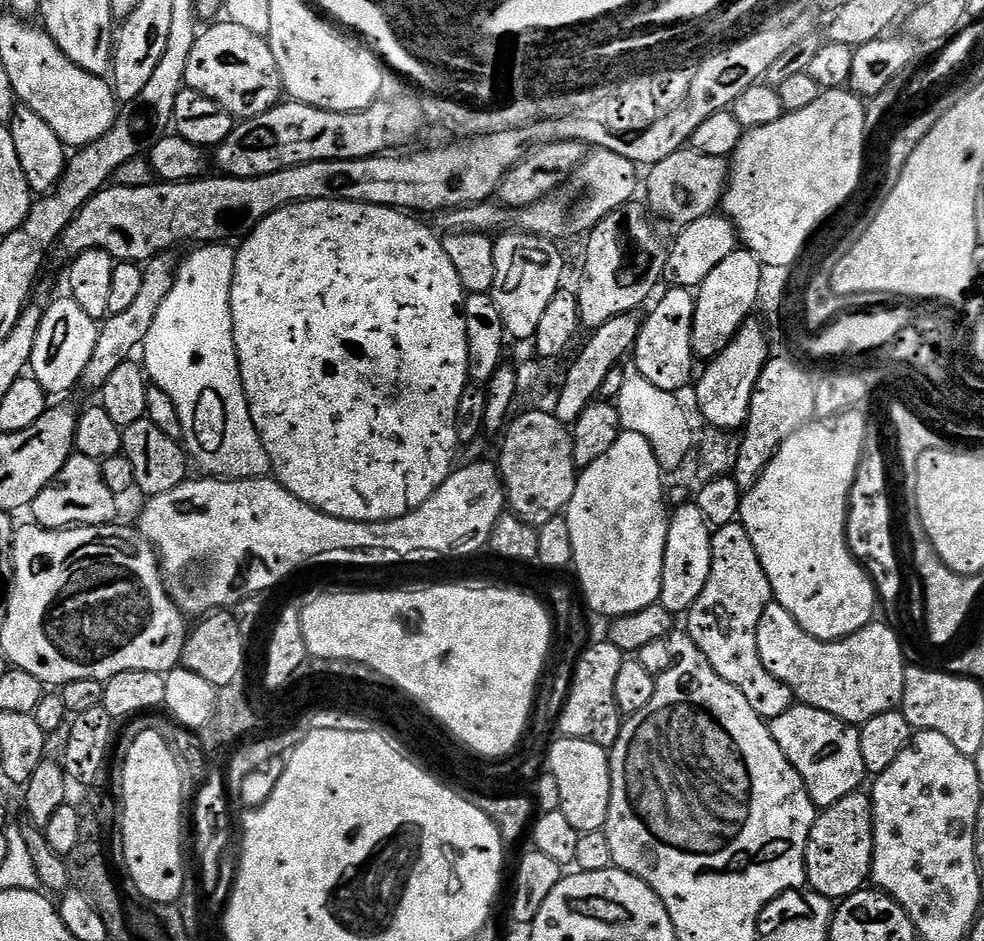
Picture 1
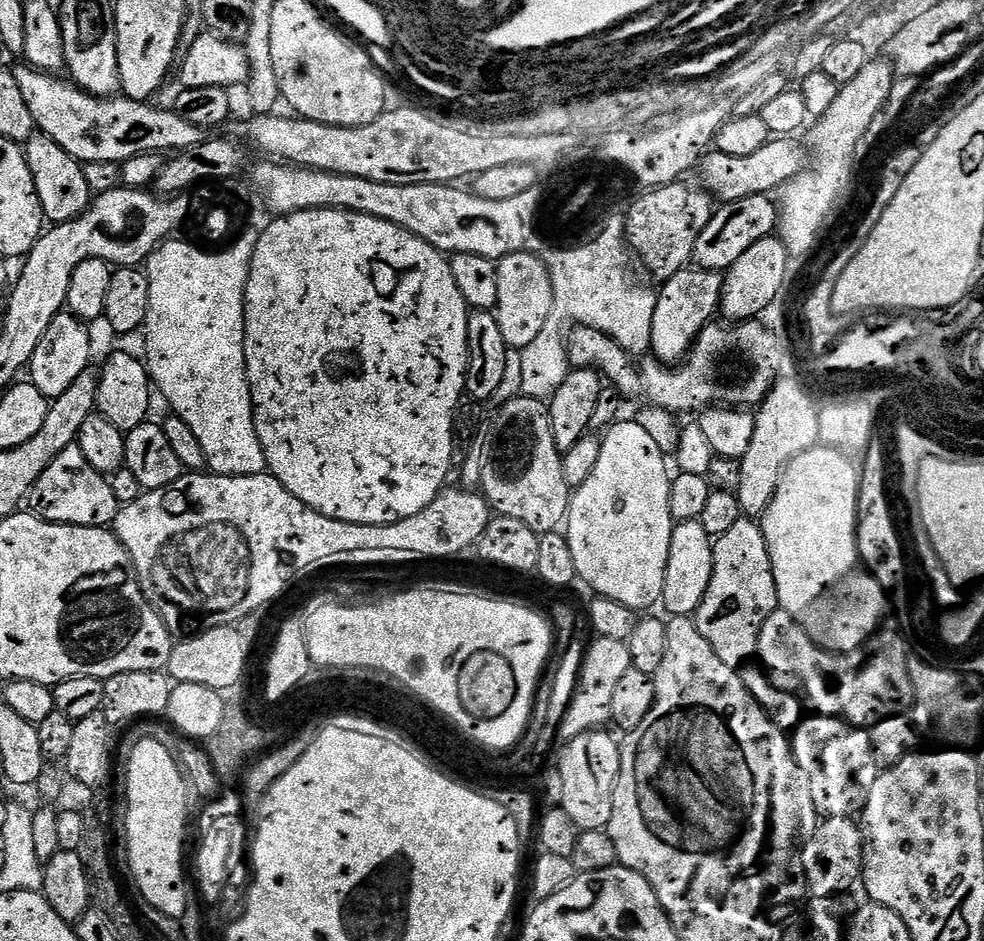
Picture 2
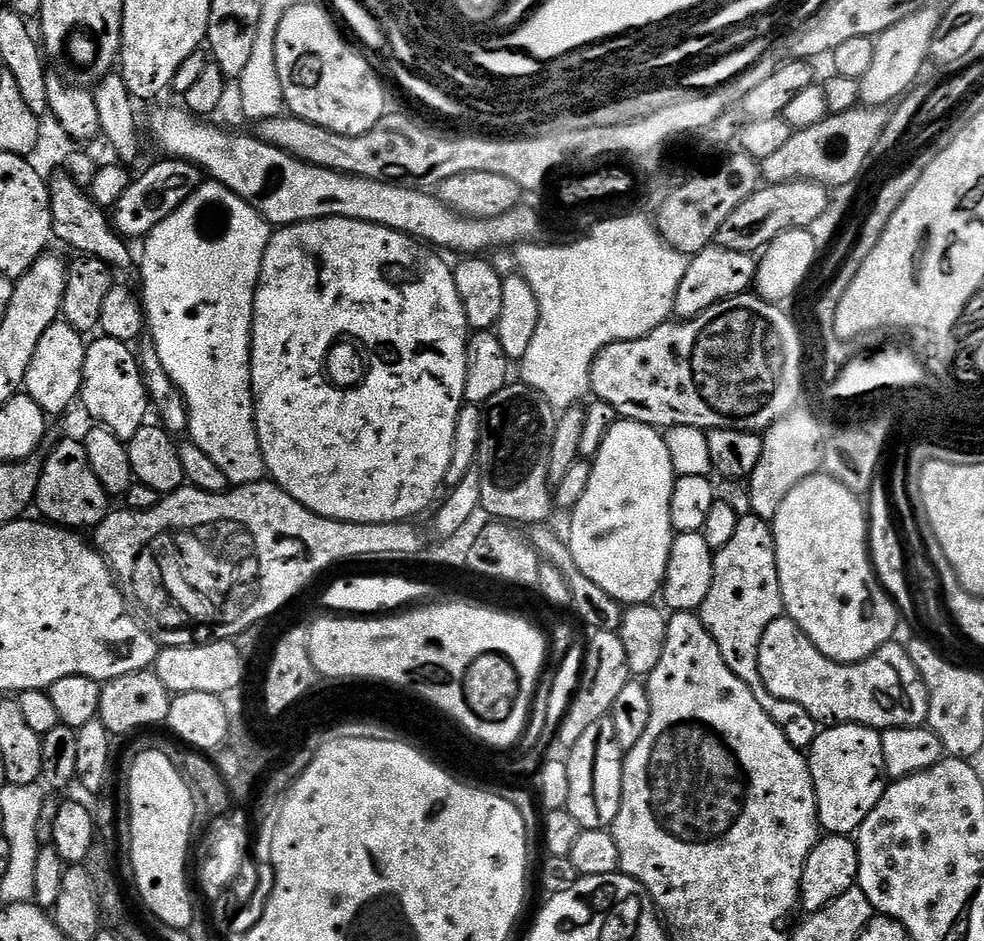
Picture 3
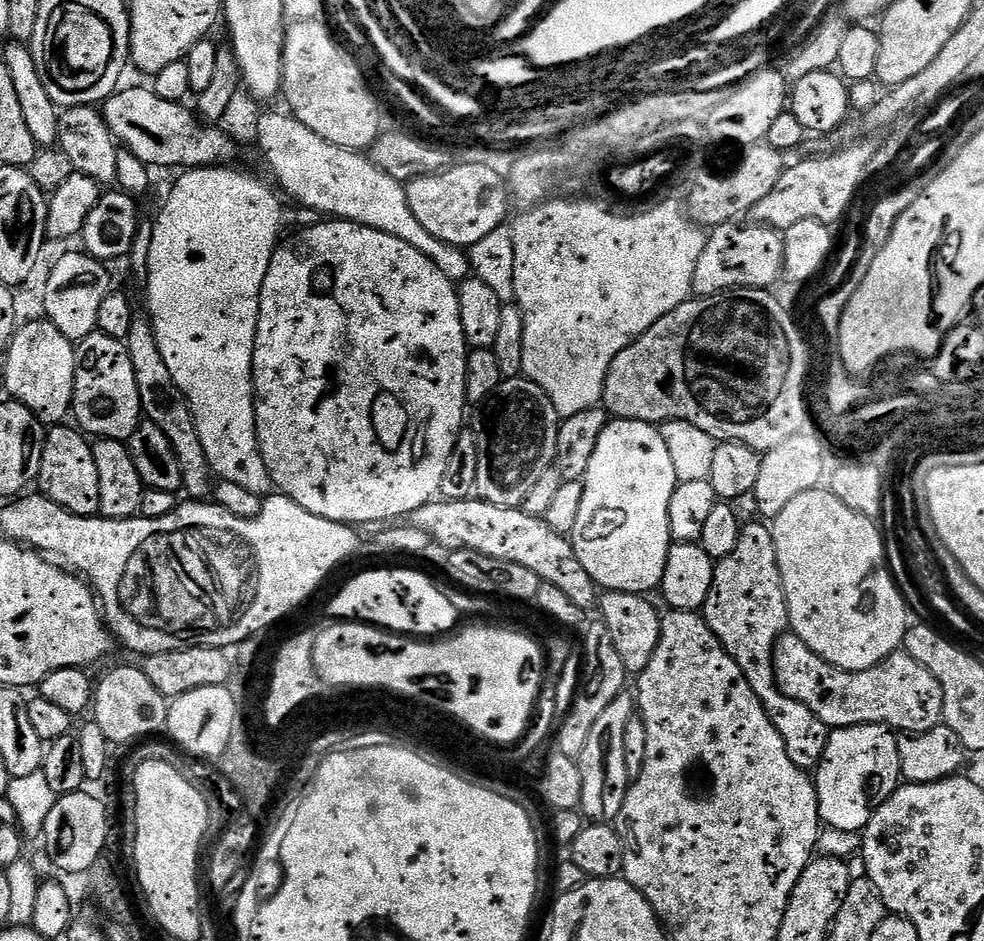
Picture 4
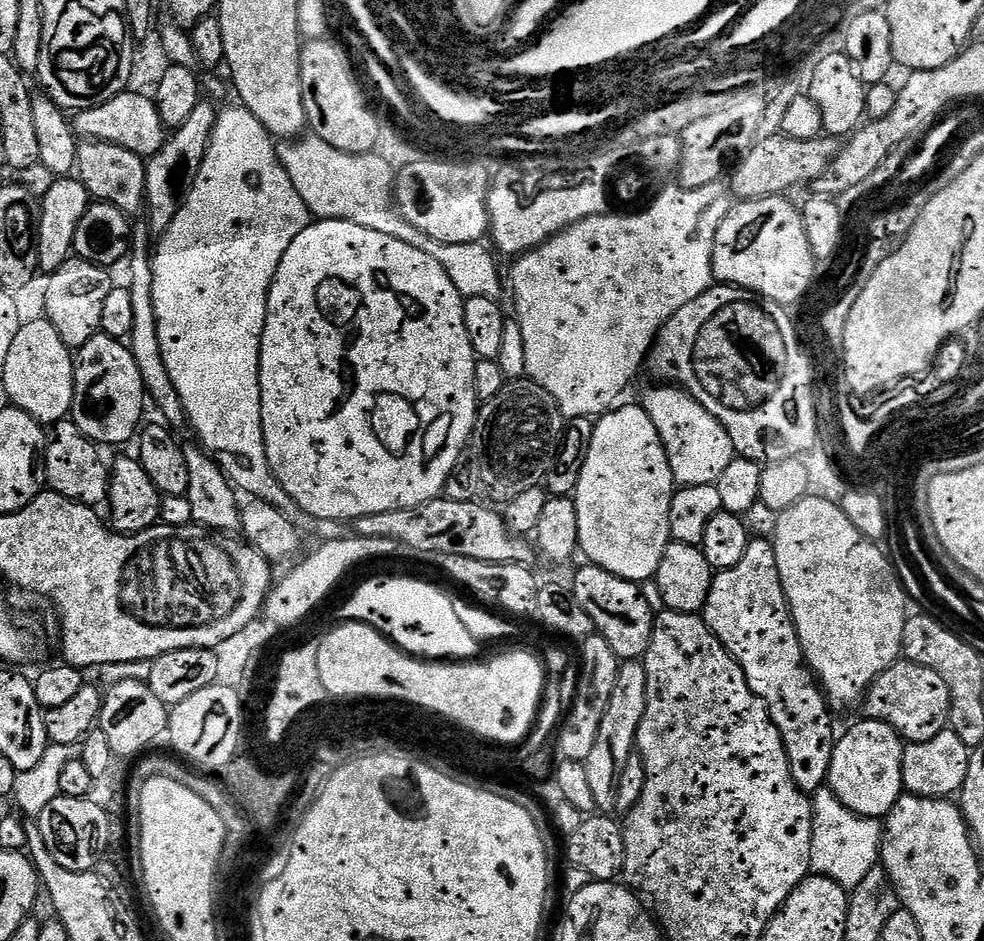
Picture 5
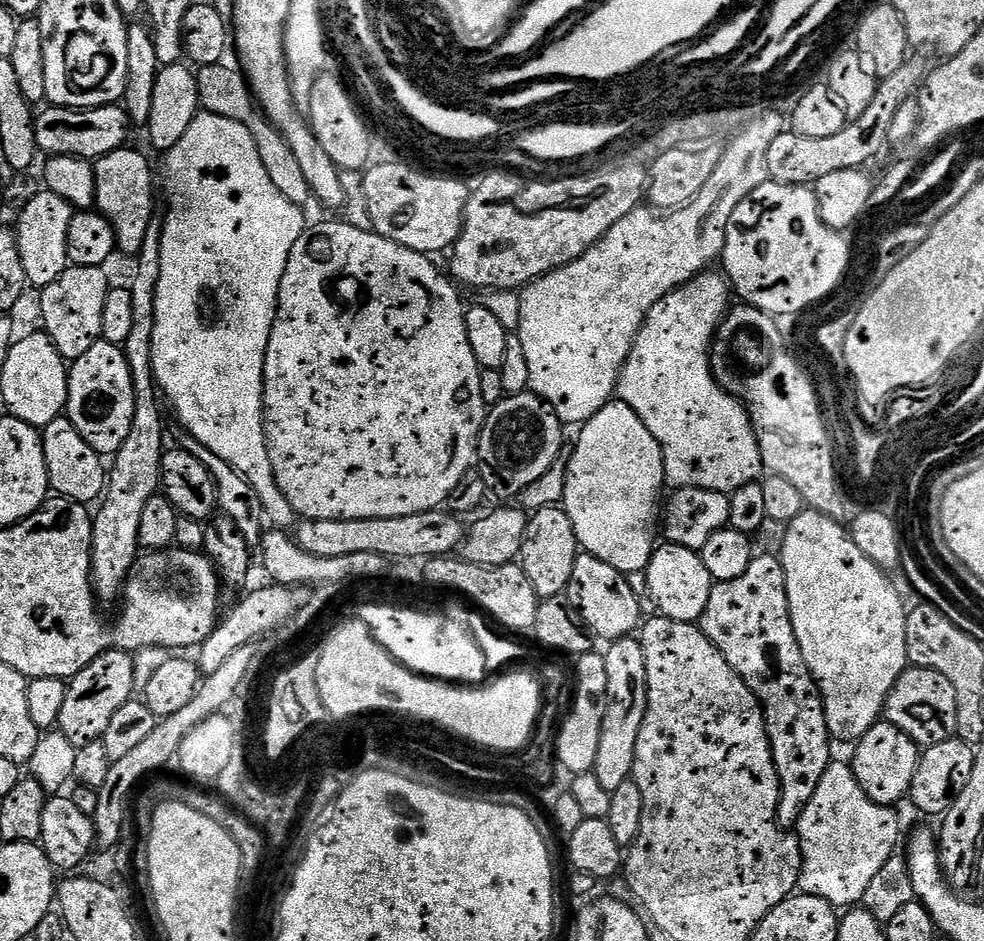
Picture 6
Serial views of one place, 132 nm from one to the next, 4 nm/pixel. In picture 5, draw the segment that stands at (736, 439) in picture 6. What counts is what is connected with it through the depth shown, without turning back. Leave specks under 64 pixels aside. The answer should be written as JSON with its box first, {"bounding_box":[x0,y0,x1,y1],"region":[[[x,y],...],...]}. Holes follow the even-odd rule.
{"bounding_box":[642,386,737,488],"region":[[[675,386],[656,387],[660,388],[652,388],[645,394],[642,407],[645,414],[650,418],[650,422],[654,422],[654,430],[658,430],[660,441],[666,450],[666,458],[670,462],[672,477],[676,479],[677,485],[685,488],[702,486],[703,484],[715,484],[718,478],[722,478],[722,474],[726,471],[726,466],[730,466],[730,462],[737,459],[736,447],[730,438],[730,434],[726,434],[722,422],[718,422],[718,418],[714,418],[714,414],[710,414],[705,410],[684,389]]]}

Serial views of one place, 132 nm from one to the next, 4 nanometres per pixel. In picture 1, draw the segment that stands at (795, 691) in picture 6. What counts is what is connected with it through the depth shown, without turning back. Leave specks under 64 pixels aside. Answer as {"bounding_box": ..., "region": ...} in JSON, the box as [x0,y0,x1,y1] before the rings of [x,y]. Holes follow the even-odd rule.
{"bounding_box":[686,522,797,722],"region":[[[737,522],[715,529],[712,533],[710,578],[706,578],[706,587],[702,589],[702,594],[698,594],[698,602],[694,602],[694,606],[686,613],[686,631],[698,650],[706,654],[706,662],[710,662],[710,666],[714,666],[714,670],[718,670],[718,674],[730,682],[730,686],[743,694],[754,709],[754,714],[758,714],[765,722],[782,718],[782,714],[786,714],[786,710],[797,703],[790,686],[786,686],[786,682],[778,682],[778,678],[774,678],[774,674],[762,666],[762,658],[758,654],[758,622],[762,619],[762,610],[766,610],[773,600],[770,578],[766,570],[762,570],[758,550],[754,550],[754,542],[750,542],[750,534],[746,534],[743,524]]]}

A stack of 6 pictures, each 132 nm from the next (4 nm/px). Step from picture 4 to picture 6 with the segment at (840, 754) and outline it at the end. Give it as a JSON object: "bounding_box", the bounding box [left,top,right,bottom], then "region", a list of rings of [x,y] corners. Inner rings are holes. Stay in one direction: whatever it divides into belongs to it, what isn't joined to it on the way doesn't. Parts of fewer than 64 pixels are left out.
{"bounding_box":[850,722,921,806],"region":[[[881,722],[874,725],[861,740],[855,741],[856,753],[850,765],[862,790],[876,803],[896,806],[912,791],[914,772],[920,762],[921,749],[898,726]]]}

